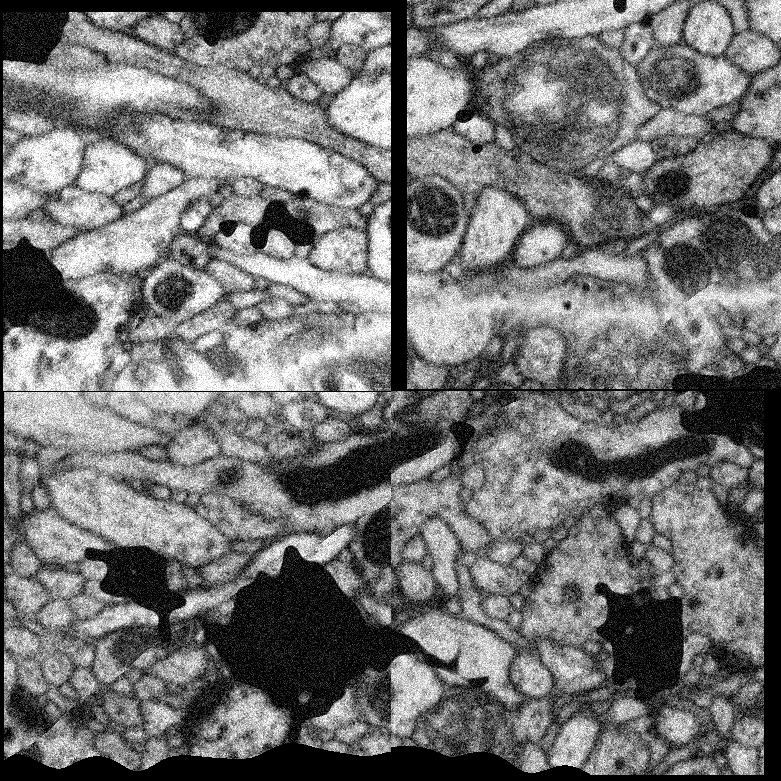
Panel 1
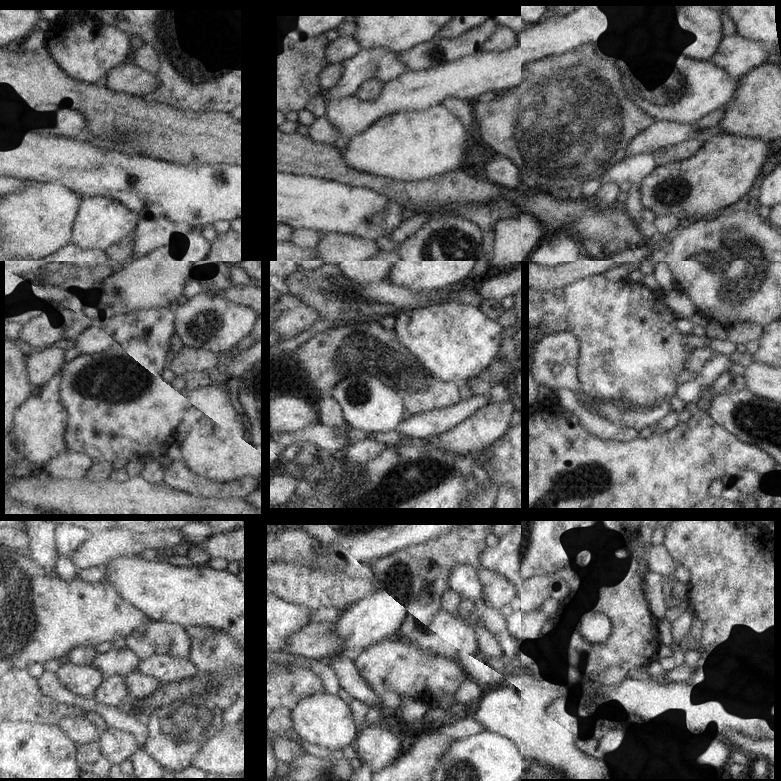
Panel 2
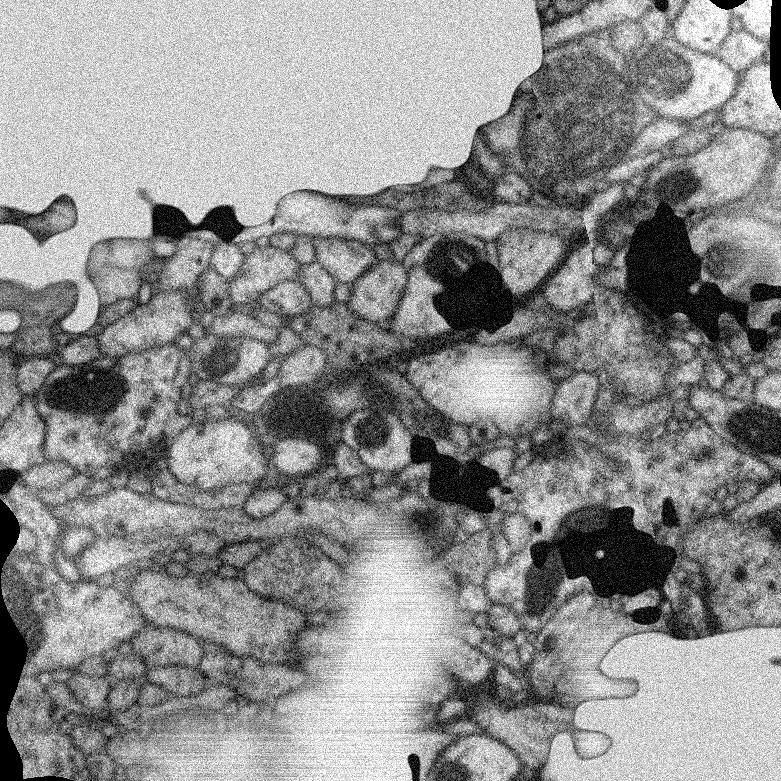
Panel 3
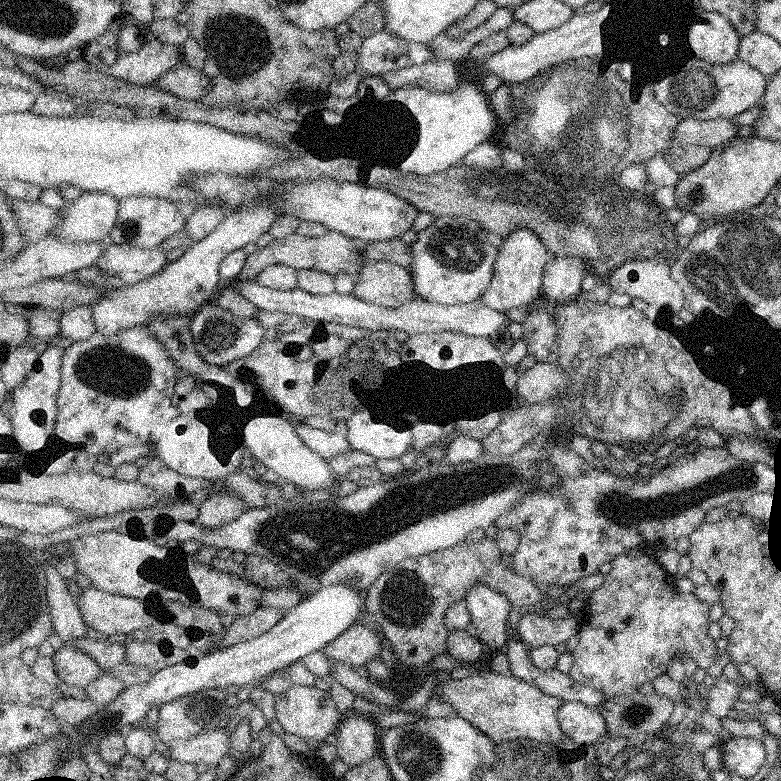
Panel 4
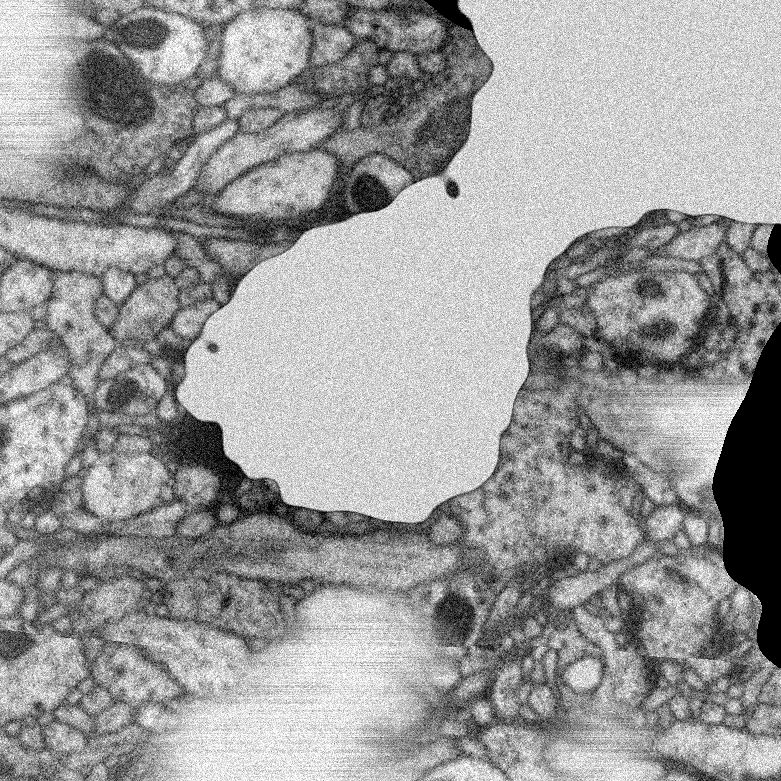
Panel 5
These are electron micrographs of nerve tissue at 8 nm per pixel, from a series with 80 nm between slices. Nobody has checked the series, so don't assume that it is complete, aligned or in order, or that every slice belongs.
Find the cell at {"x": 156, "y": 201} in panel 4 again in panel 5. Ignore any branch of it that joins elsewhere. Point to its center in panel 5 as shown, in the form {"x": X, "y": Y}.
{"x": 27, "y": 285}

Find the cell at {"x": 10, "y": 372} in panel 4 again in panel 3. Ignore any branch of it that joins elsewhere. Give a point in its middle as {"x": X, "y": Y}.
{"x": 33, "y": 373}

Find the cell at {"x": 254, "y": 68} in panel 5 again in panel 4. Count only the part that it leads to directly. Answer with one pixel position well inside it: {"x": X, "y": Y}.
{"x": 420, "y": 2}

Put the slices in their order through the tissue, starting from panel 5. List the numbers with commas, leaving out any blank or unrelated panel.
5, 3, 2, 1, 4

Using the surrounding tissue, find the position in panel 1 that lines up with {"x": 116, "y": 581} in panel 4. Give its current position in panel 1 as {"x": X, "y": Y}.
{"x": 72, "y": 510}

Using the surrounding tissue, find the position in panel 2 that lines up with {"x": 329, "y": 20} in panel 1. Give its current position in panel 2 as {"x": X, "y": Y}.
{"x": 346, "y": 57}

